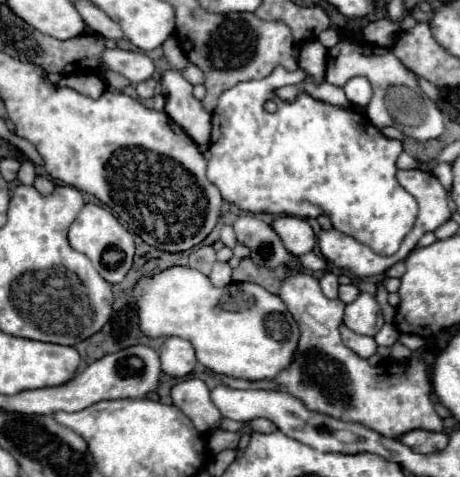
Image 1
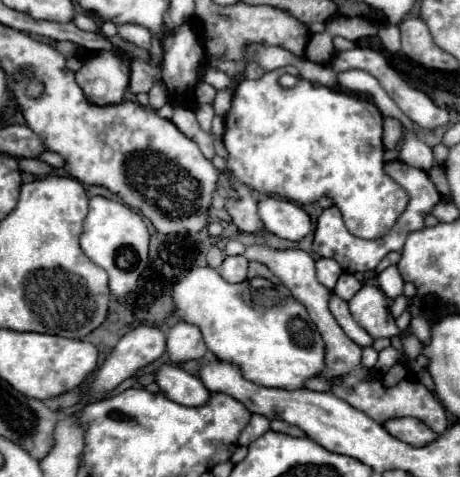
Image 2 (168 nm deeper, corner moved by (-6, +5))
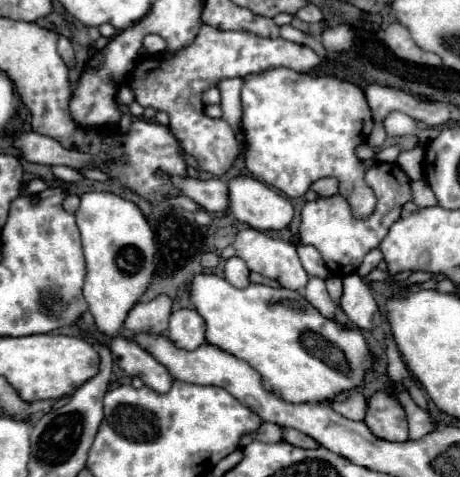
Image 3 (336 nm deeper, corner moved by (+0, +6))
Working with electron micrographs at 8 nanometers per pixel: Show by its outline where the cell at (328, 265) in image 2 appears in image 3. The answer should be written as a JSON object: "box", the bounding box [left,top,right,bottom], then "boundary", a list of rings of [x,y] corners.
{"box":[297,245,329,279],"boundary":[[[297,245],[297,253],[299,259],[303,263],[303,269],[309,273],[309,277],[319,277],[319,279],[327,279],[329,269],[323,263],[321,253],[317,253],[317,249],[313,249],[311,245]]]}

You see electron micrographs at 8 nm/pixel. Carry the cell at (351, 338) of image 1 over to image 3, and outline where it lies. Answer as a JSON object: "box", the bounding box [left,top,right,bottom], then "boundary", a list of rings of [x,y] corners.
{"box":[303,277,337,321],"boundary":[[[311,277],[309,283],[307,283],[307,287],[305,287],[305,291],[303,291],[303,297],[305,297],[321,315],[325,315],[325,317],[331,319],[331,321],[337,321],[337,317],[335,317],[337,303],[329,297],[323,279]]]}

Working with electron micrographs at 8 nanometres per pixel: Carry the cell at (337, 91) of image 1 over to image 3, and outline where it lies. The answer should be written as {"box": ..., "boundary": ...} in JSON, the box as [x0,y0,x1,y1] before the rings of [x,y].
{"box":[129,25,321,175],"boundary":[[[203,25],[193,45],[171,55],[141,59],[129,79],[137,103],[143,107],[153,107],[165,111],[171,117],[171,131],[181,141],[183,151],[197,159],[203,171],[213,175],[223,175],[231,169],[235,157],[239,155],[237,135],[229,123],[223,119],[211,119],[203,111],[201,95],[205,89],[215,87],[221,79],[247,77],[251,73],[265,71],[269,67],[289,67],[297,73],[311,73],[321,65],[321,59],[313,49],[277,39],[263,39],[247,31],[219,31]]]}

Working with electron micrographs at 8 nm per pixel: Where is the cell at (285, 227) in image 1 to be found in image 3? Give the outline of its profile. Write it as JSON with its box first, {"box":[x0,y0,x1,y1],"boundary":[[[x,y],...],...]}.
{"box":[229,175,293,231],"boundary":[[[237,175],[229,181],[229,213],[257,231],[281,231],[293,221],[293,205],[265,183]]]}

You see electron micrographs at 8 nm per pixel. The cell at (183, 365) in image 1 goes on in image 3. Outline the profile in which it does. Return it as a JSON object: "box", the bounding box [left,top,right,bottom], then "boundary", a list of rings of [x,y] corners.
{"box":[167,309,205,349],"boundary":[[[179,309],[169,319],[167,337],[179,349],[197,349],[205,343],[205,321],[195,309]]]}

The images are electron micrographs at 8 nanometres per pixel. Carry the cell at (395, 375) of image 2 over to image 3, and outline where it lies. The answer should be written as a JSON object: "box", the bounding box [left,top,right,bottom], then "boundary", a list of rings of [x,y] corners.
{"box":[365,389,409,441],"boundary":[[[387,389],[375,391],[373,397],[369,399],[365,423],[377,437],[385,441],[409,439],[409,425],[405,419],[405,411]]]}

